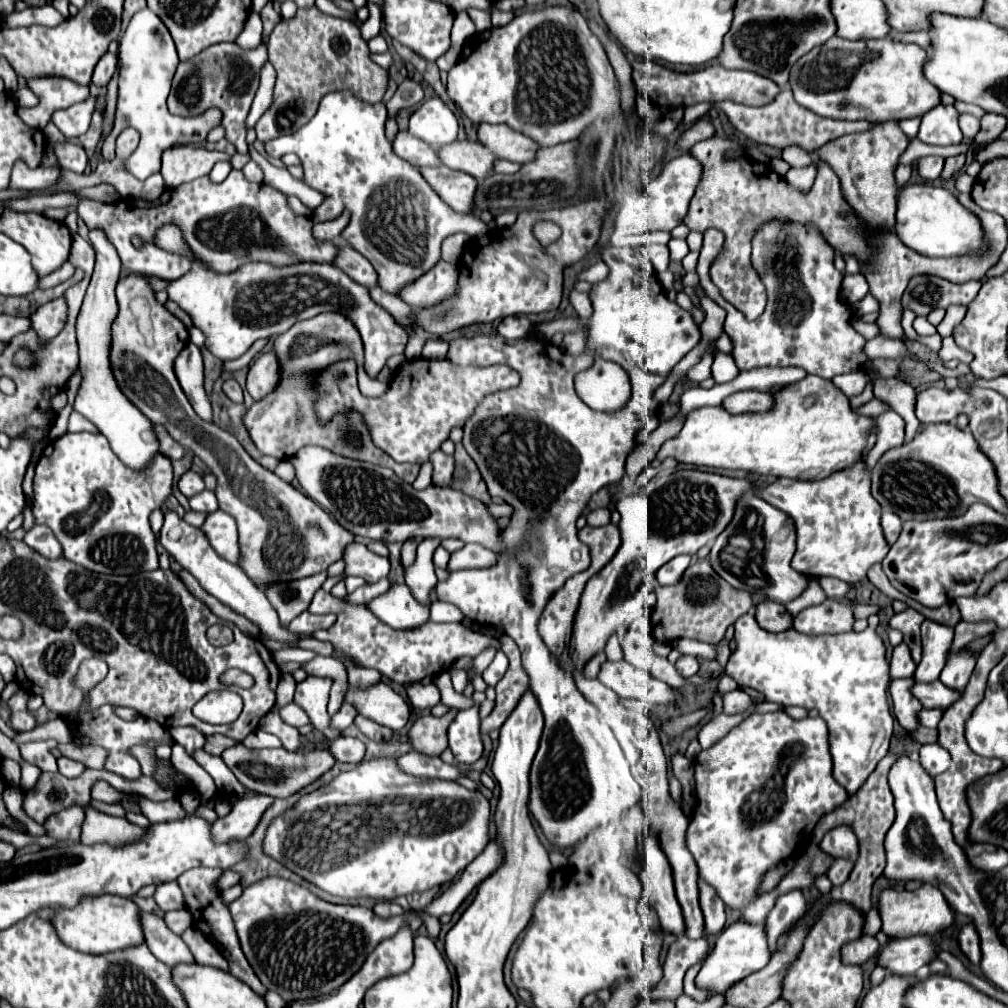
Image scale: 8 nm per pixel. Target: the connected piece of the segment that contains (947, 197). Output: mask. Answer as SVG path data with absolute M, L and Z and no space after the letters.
M907 184L899 190L895 218L895 234L899 236L899 240L903 240L903 244L923 256L949 258L979 254L985 246L983 228L975 214L963 208L959 200L945 188L937 188L931 184Z

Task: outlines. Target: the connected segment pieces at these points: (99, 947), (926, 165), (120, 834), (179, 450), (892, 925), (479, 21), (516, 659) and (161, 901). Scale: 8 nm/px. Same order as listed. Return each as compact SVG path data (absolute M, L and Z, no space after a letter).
M89 896L89 900L81 900L75 908L59 908L51 924L63 944L87 954L105 954L143 944L139 908L133 900L121 896Z
M925 156L917 164L917 172L919 172L919 176L923 180L931 182L931 180L935 180L935 178L941 176L943 164L945 164L945 158L941 158L941 156Z
M81 806L85 810L85 822L81 832L83 844L123 844L127 840L139 840L147 828L139 828L125 818L103 814L95 808Z
M155 426L155 430L157 430L157 438L161 442L161 454L163 456L167 456L171 460L177 460L185 454L185 448L181 444L177 444L175 440L171 440L171 436L167 434L167 430L163 426Z
M921 884L917 890L907 892L907 890L893 890L893 888L885 888L879 892L877 896L877 904L875 904L881 922L883 922L883 932L887 936L893 938L907 938L907 936L915 936L915 934L937 934L941 930L945 930L947 926L953 924L953 910L947 904L945 896L939 892L939 888L935 888L933 884Z
M469 10L469 16L471 16L477 32L483 32L483 30L491 28L491 16L485 10Z
M503 634L499 637L501 649L509 660L507 674L503 680L499 680L499 684L495 686L497 692L497 700L495 700L495 708L493 712L481 720L479 732L481 732L481 740L483 740L483 754L492 751L493 744L489 738L489 733L495 728L501 728L503 722L507 720L507 716L513 712L513 708L521 699L529 687L529 678L522 666L520 650L515 642L507 635Z
M167 882L167 884L159 884L157 892L155 892L155 902L159 904L161 910L179 910L185 908L183 904L183 894L177 882Z

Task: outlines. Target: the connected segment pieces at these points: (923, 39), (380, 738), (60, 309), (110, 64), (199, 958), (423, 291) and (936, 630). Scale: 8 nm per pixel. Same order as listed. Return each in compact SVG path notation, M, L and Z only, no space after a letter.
M889 32L889 38L901 40L901 42L913 42L913 44L923 46L925 50L929 50L929 48L931 48L931 38L929 38L929 34L925 34L925 32L909 32L909 34L897 34L897 32Z
M355 716L355 726L369 738L375 742L389 742L393 738L393 730L375 724L373 720L367 720L365 716Z
M57 298L57 300L51 300L51 302L35 308L35 312L31 312L29 320L41 338L49 340L49 338L57 336L63 330L63 324L67 320L66 301L63 298Z
M107 52L107 54L97 62L95 72L93 72L93 78L91 78L91 80L93 80L91 84L95 84L95 86L107 86L107 82L113 78L115 70L117 70L117 56Z
M187 928L181 938L185 940L185 944L189 946L195 962L199 964L209 964L209 966L215 966L215 968L221 968L221 970L227 970L229 964L225 960L225 956L215 948L215 944L211 944L211 940L207 940L203 934L195 932L195 928Z
M439 260L431 272L425 272L415 280L415 284L407 284L399 298L411 306L431 306L439 300L451 296L457 288L457 266Z
M925 620L921 624L921 640L923 640L923 660L917 666L913 678L915 682L935 682L951 650L953 628L947 628L933 620Z

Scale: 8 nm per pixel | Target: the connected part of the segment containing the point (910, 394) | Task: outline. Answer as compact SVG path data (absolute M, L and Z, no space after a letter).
M881 378L875 382L875 398L885 400L895 412L899 412L907 426L905 426L905 442L915 438L921 422L915 416L915 388L905 382L897 382L895 378Z

